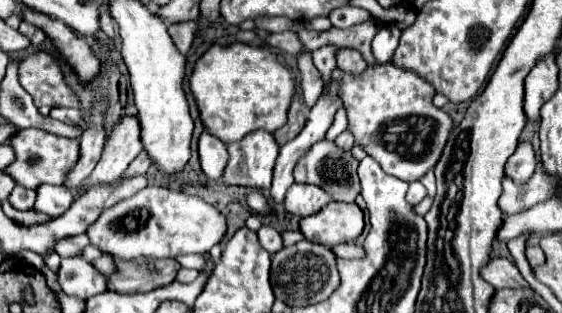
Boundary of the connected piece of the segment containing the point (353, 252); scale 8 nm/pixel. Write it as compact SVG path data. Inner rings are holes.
M338 244L338 246L332 246L330 250L338 258L360 258L360 256L364 256L362 246L358 246L358 244Z

